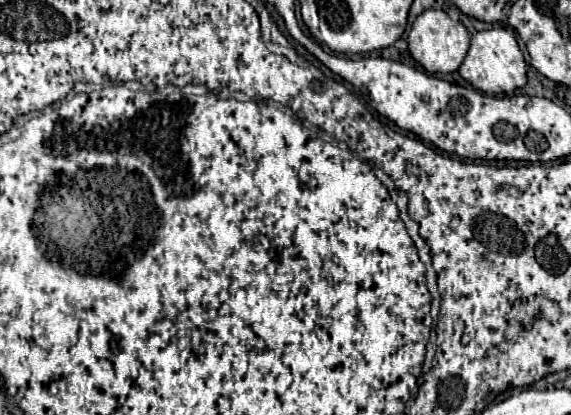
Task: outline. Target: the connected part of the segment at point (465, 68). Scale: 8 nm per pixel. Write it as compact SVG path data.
M492 28L476 32L472 36L472 44L458 72L466 82L470 82L476 90L484 94L512 94L514 90L522 88L528 82L524 56L520 52L514 32L508 28Z

